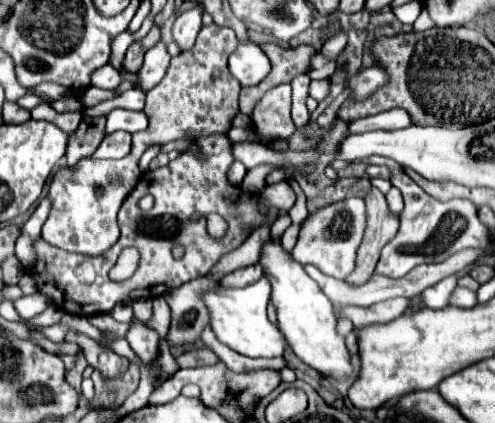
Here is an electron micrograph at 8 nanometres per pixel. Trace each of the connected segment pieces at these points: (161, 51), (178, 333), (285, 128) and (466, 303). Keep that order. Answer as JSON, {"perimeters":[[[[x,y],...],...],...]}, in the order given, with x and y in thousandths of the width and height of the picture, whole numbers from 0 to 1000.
{"perimeters":[[[[329,99],[301,113],[297,128],[293,128],[293,147],[277,170],[273,208],[289,213],[289,217],[313,208],[325,194],[325,184],[333,180],[333,170],[337,170],[341,142],[345,142],[345,132],[337,128],[337,109]]],[[[394,657],[390,667],[374,667],[358,686],[341,686],[329,695],[345,728],[345,775],[337,809],[345,818],[394,813],[406,799],[410,775],[422,766],[422,738],[406,714],[406,690],[434,681],[438,667],[422,657]]],[[[568,199],[543,213],[515,251],[507,284],[523,317],[580,331],[596,312],[588,279],[588,203]]],[[[923,676],[923,681],[911,690],[907,719],[911,719],[911,723],[931,723],[931,728],[956,728],[956,723],[964,719],[964,704],[960,704],[960,690]]]]}

